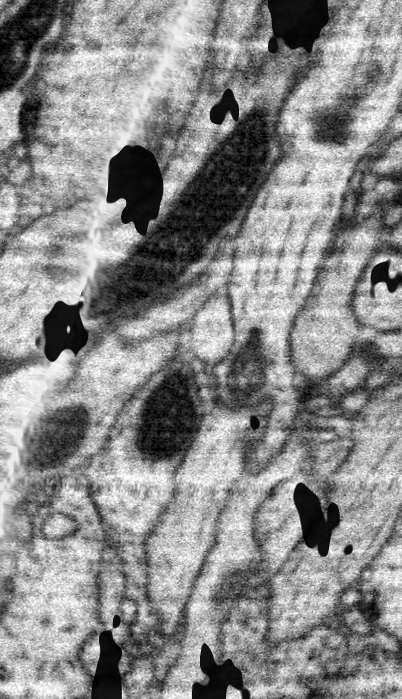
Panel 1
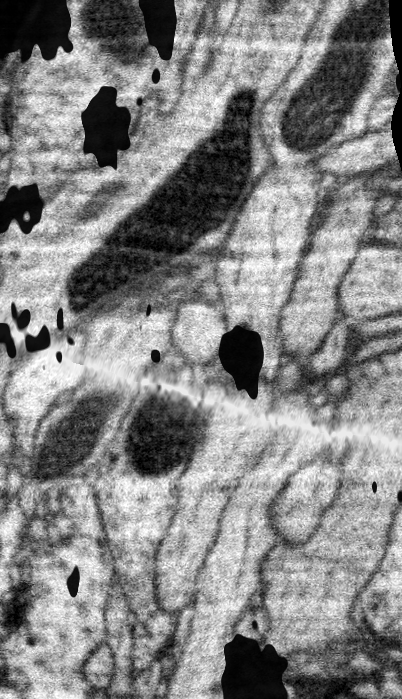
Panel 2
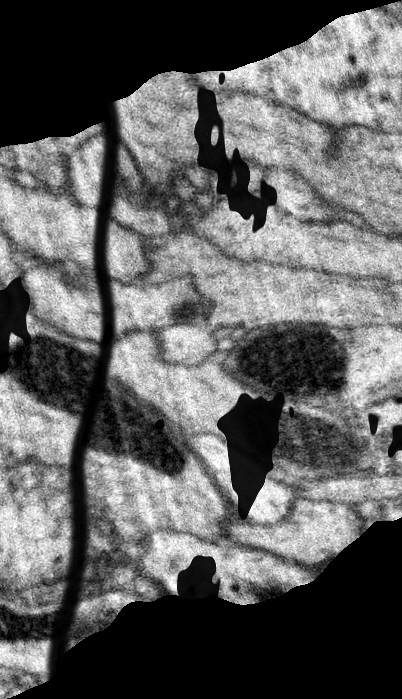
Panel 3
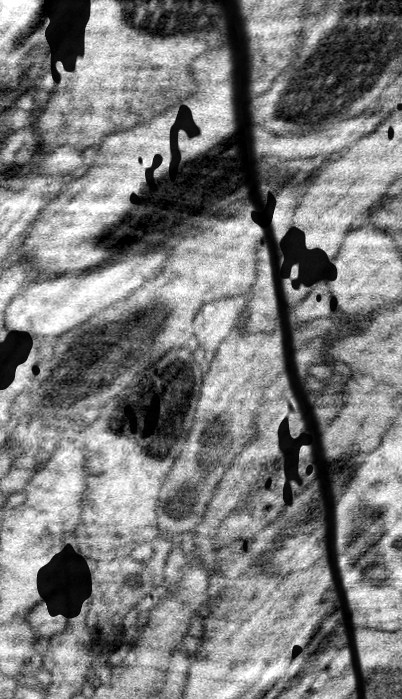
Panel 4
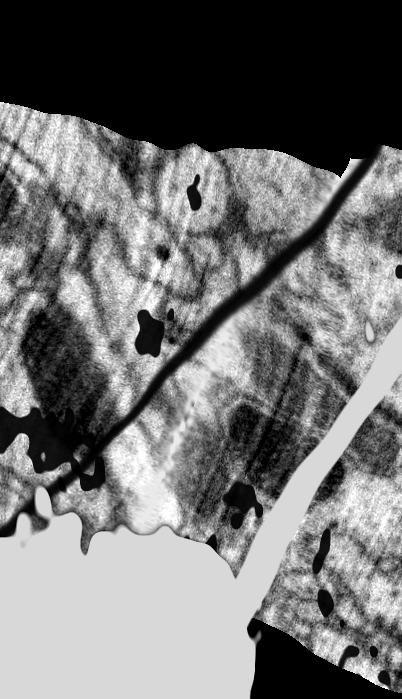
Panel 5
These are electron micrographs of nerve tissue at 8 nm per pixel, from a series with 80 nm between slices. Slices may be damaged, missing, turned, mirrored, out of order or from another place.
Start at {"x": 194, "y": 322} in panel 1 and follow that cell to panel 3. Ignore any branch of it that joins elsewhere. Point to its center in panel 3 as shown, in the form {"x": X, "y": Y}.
{"x": 181, "y": 343}

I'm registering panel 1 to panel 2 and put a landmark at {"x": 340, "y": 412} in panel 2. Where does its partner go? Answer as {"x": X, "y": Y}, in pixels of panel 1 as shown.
{"x": 367, "y": 425}

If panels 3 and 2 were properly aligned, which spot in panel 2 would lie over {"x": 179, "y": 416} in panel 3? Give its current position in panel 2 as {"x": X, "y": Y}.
{"x": 123, "y": 310}

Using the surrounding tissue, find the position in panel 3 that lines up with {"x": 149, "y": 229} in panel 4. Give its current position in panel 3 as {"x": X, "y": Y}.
{"x": 147, "y": 431}

